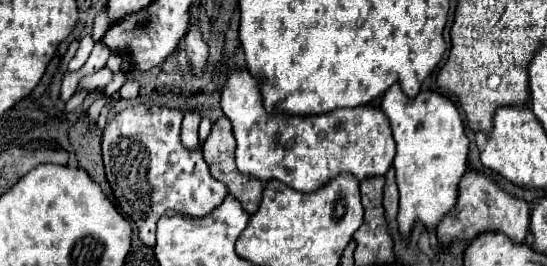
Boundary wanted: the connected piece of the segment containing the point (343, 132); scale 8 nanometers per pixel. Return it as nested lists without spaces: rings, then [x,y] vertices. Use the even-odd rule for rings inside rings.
[[[246,67],[230,69],[230,77],[222,87],[220,107],[232,121],[240,173],[260,177],[262,181],[278,179],[300,193],[316,191],[338,173],[354,173],[360,181],[368,175],[384,175],[396,153],[396,141],[382,109],[364,105],[306,117],[288,113],[270,115],[262,105],[258,79]]]

